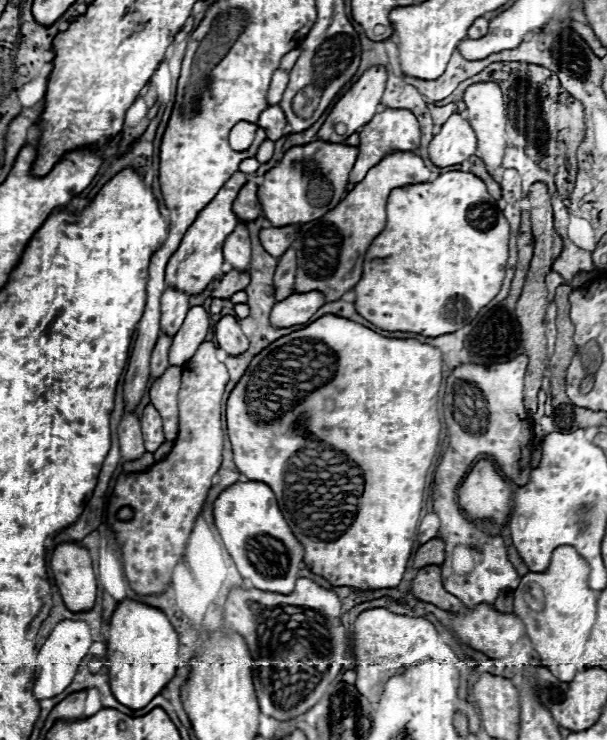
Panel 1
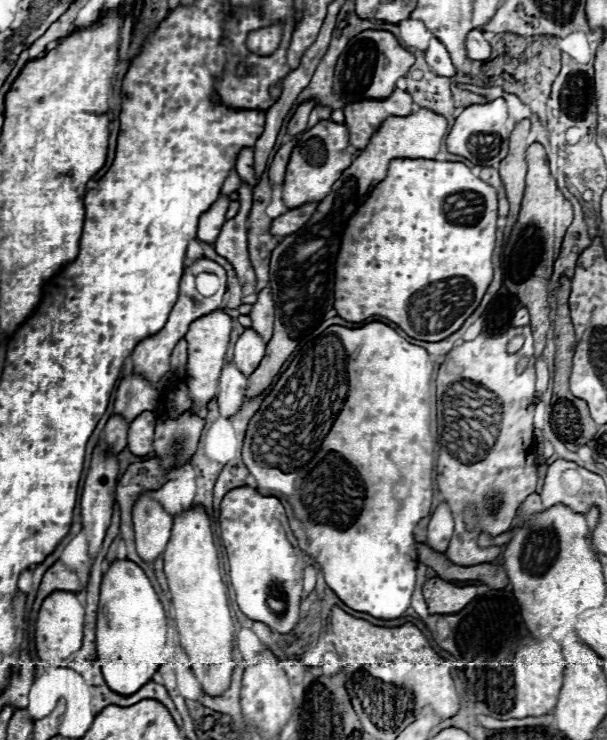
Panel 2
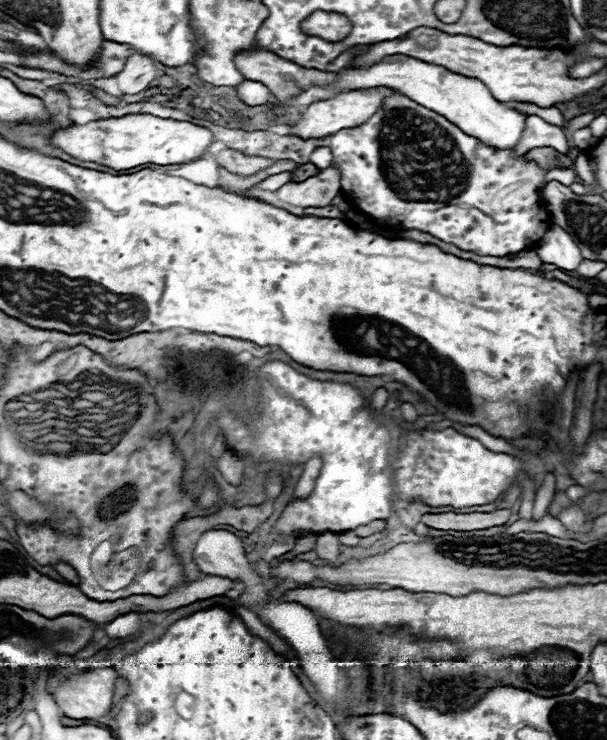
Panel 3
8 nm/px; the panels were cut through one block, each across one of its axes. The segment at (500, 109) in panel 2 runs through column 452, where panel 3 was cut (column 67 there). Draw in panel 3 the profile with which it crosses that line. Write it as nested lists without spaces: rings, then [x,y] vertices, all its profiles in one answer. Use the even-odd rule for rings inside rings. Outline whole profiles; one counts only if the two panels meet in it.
[[[128,114],[122,118],[94,120],[88,124],[60,126],[48,136],[48,142],[78,160],[96,162],[102,166],[110,166],[114,170],[130,170],[148,162],[166,166],[194,160],[214,140],[210,130],[190,122],[166,120],[150,114]]]

